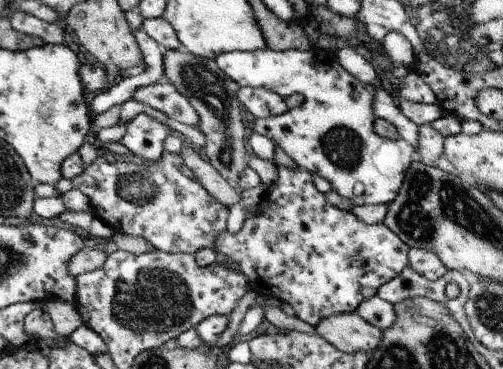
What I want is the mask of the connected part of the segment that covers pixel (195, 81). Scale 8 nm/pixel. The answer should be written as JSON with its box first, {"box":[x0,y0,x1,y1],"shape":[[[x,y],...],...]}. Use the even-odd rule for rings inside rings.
{"box":[163,49,248,189],"shape":[[[164,49],[163,75],[183,95],[198,114],[197,128],[205,135],[199,152],[234,189],[242,170],[246,168],[248,154],[244,148],[242,109],[237,98],[238,84],[234,83],[214,60],[196,57],[186,49]]]}

